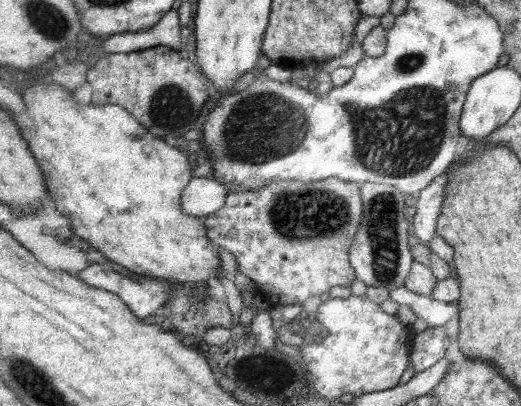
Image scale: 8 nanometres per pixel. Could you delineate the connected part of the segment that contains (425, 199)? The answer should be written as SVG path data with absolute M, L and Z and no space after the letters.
M446 170L438 178L432 179L431 183L418 192L412 201L416 211L412 218L409 218L411 221L410 232L421 243L427 244L435 235L435 226L440 216L448 175L449 172Z

